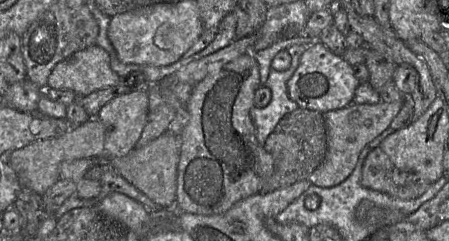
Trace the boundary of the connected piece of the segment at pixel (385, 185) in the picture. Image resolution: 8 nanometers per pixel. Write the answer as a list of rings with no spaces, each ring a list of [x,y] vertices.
[[[377,146],[363,162],[361,184],[395,198],[411,200],[424,194],[431,183],[415,173],[398,169]]]

